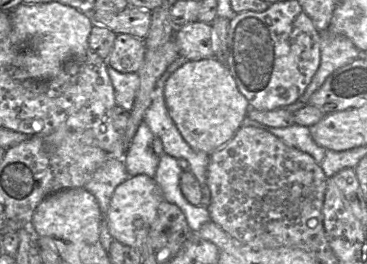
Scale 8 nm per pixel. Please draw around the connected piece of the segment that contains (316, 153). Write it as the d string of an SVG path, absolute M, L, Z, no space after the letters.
M247 117L243 120L242 125L254 126L272 133L288 146L294 147L312 156L319 165L325 158L327 150L319 146L313 140L310 134L310 128L307 126L293 124L284 128L270 127Z

